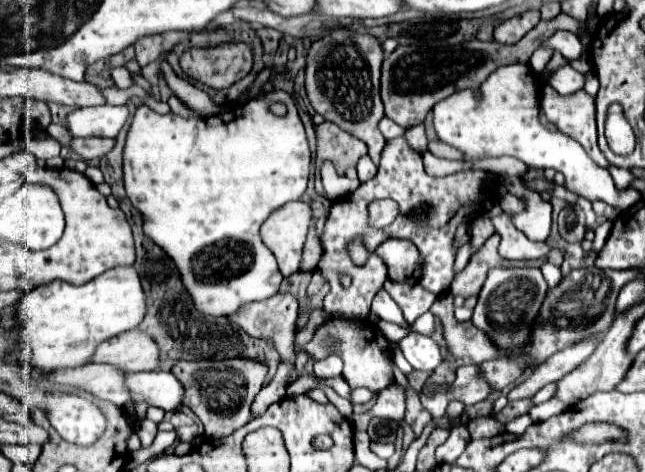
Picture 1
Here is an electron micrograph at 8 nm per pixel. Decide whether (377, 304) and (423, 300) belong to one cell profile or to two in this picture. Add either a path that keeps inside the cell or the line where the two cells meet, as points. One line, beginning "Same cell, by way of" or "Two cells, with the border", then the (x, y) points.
Two cells, with the border (383, 288), (386, 289), (386, 291), (390, 294), (390, 297), (398, 304), (398, 307), (400, 307), (400, 309), (402, 310), (404, 319), (410, 324)

